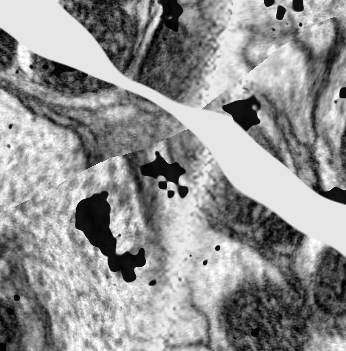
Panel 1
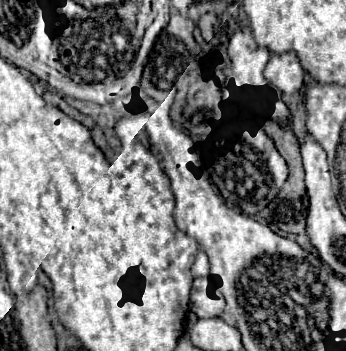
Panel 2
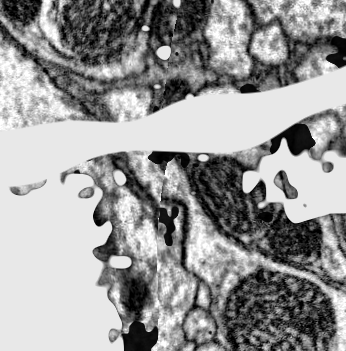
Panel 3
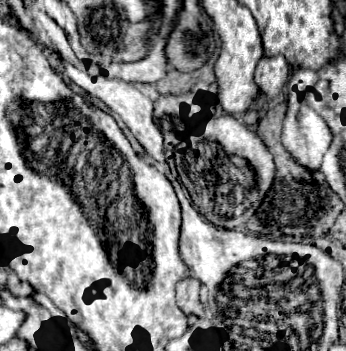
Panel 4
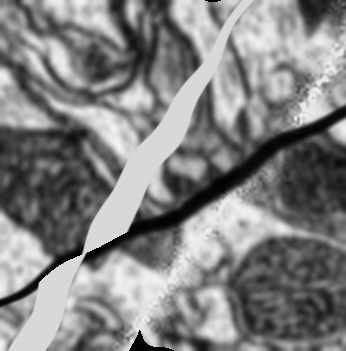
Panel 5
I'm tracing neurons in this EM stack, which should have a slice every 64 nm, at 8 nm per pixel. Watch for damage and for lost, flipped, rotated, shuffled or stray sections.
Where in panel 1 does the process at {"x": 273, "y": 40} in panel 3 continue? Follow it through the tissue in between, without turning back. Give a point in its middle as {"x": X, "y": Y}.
{"x": 319, "y": 31}

